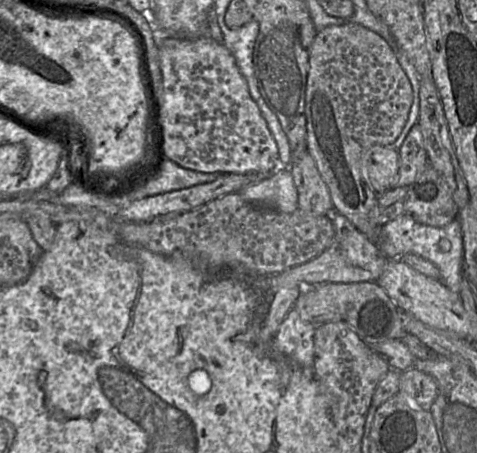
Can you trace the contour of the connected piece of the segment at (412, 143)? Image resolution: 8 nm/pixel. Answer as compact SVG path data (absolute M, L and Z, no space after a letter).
M419 123L410 130L402 146L398 150L399 172L393 188L409 187L427 167L427 153Z

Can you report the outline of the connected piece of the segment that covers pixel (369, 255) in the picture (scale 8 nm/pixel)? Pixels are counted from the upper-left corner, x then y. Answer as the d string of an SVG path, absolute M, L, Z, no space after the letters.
M332 212L332 215L328 216L335 229L335 235L329 247L307 263L286 269L280 274L269 276L269 289L272 293L273 290L294 285L307 287L329 282L377 282L386 268L388 258L384 257L377 245L357 230L343 215Z

